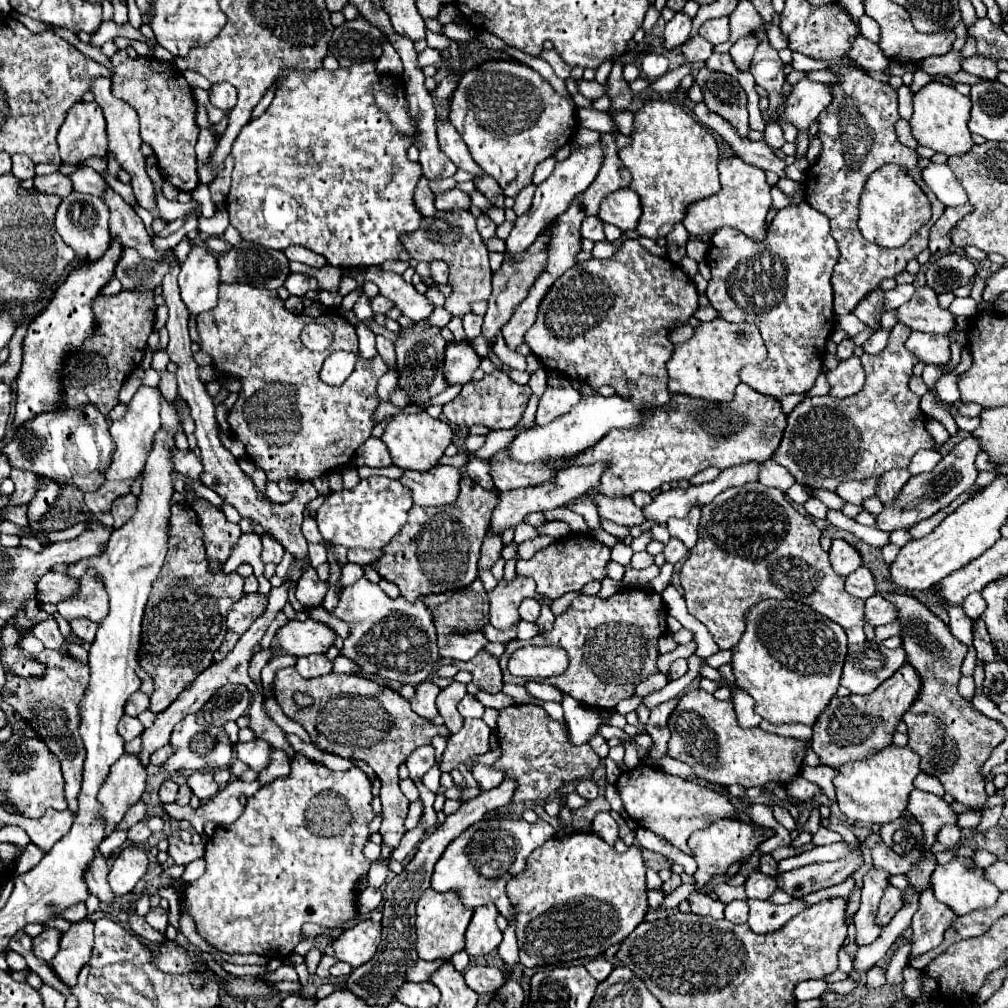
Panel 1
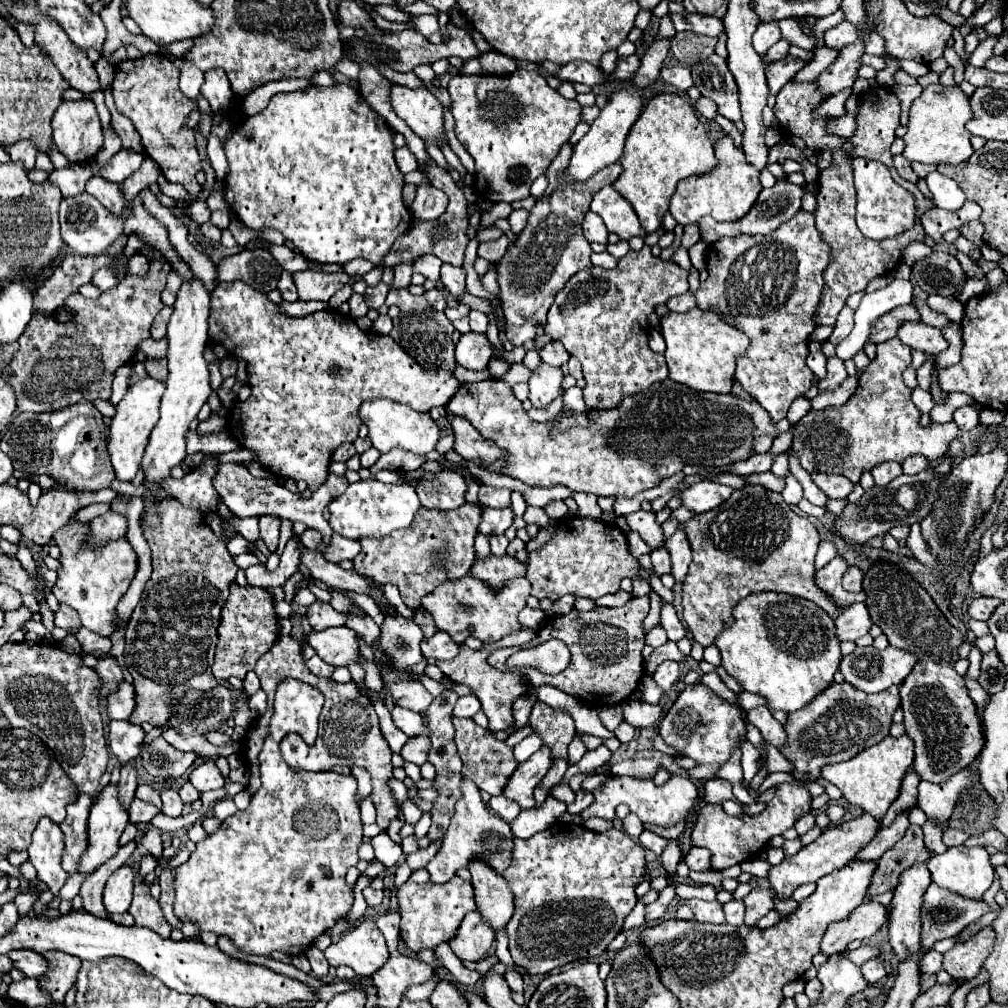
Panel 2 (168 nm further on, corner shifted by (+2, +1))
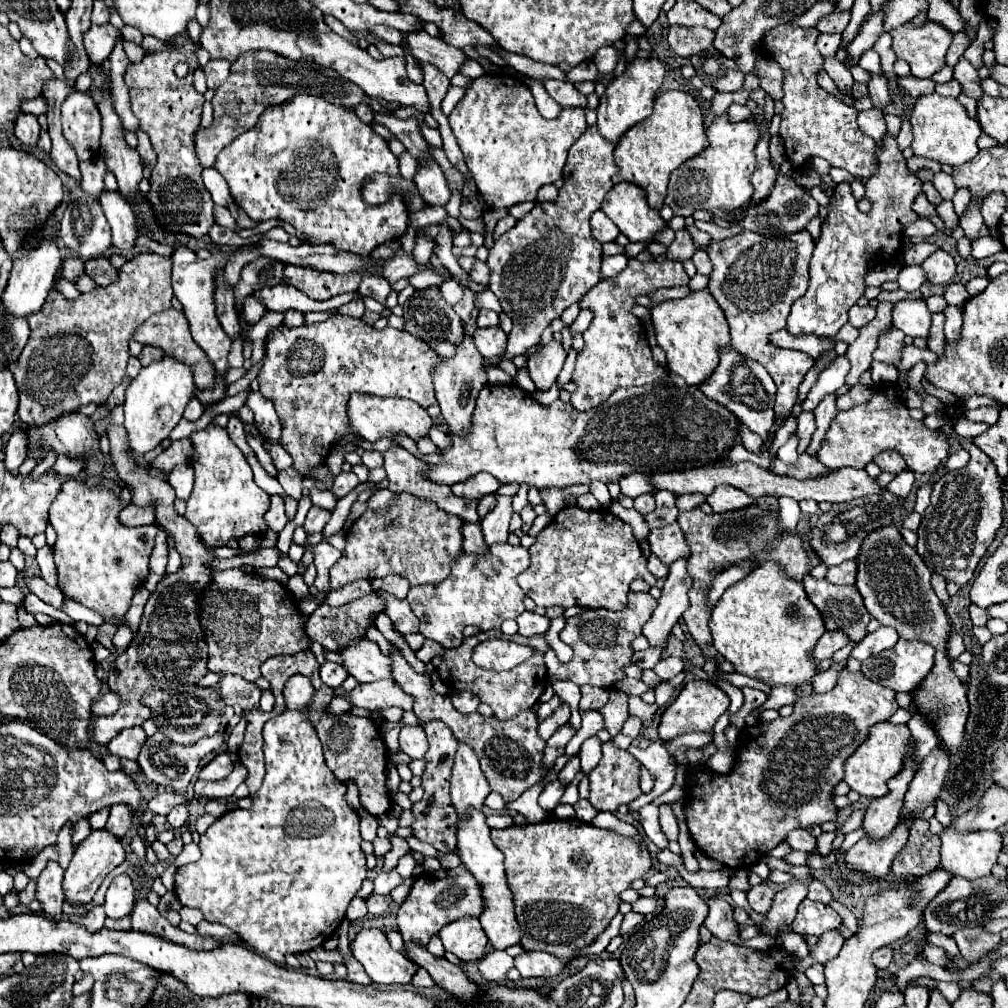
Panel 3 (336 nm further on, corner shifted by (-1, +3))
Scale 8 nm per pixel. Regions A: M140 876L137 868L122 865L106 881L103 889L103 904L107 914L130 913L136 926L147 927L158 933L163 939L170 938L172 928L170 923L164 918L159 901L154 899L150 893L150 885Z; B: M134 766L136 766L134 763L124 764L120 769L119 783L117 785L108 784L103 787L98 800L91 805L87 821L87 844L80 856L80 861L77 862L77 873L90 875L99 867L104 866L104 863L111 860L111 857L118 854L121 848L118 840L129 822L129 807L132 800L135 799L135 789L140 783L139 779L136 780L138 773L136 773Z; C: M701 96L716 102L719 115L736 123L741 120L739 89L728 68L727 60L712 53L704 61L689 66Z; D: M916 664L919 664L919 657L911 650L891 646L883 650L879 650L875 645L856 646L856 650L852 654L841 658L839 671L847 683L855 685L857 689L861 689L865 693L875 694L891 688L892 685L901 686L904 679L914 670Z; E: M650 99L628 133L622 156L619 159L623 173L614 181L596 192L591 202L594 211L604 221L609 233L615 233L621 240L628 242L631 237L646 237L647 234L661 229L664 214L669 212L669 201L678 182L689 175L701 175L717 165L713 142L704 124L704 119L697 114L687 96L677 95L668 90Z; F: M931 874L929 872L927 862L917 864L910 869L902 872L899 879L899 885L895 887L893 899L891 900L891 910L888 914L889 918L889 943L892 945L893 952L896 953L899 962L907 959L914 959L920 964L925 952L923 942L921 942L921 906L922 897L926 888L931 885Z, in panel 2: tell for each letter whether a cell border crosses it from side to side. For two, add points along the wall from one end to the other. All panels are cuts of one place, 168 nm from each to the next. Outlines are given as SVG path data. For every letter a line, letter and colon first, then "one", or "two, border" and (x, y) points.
A: two, border (137, 870), (132, 880), (132, 897), (127, 909), (128, 911)
B: two, border (117, 784), (117, 800), (127, 812)
C: one
D: one
E: two, border (612, 186), (631, 204), (641, 226), (647, 233)
F: one

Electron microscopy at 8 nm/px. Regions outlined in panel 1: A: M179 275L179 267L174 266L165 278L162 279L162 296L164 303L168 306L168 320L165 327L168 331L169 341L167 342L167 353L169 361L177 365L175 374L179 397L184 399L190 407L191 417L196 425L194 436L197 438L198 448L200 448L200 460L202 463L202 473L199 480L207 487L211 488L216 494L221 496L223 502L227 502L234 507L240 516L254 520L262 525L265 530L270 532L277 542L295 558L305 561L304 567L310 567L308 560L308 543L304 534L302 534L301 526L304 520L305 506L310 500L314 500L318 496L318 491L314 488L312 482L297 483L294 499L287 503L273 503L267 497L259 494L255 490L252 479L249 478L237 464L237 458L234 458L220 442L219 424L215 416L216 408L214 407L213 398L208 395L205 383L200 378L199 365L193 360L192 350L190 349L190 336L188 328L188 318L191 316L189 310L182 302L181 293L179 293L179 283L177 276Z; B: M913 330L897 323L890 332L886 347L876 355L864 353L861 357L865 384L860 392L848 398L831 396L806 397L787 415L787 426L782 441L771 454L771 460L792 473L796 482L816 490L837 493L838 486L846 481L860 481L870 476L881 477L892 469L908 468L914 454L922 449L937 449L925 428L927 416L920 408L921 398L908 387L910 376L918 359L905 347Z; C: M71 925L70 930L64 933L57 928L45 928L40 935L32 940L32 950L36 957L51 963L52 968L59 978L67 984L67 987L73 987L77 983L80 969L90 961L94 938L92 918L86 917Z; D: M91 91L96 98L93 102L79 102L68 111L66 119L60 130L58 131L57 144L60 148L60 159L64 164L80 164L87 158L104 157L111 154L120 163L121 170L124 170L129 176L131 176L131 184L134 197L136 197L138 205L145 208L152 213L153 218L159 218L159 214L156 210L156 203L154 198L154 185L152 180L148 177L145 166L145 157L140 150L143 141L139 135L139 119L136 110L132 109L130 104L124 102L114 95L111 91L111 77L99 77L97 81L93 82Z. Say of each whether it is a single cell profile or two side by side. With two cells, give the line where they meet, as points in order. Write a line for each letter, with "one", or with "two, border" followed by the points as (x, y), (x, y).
A: one
B: one
C: two, border (63, 933), (59, 938), (58, 949), (50, 959), (51, 962)
D: two, border (94, 101), (102, 110), (109, 153)

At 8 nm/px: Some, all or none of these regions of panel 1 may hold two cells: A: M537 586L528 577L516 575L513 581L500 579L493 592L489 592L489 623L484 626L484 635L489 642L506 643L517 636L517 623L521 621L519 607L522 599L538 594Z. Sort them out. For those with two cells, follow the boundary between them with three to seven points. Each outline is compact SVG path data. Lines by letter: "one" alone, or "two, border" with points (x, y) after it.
A: two, border (489, 623), (500, 630), (516, 625)

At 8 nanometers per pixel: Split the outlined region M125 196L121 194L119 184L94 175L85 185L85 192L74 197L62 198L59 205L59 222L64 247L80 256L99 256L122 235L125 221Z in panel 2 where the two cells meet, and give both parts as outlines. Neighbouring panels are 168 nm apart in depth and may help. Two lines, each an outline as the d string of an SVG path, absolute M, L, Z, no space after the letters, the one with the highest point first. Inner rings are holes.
M100 174L94 175L87 181L85 192L100 201L113 216L123 215L126 211L125 196L121 194L119 184L103 179Z
M88 192L75 195L74 197L62 198L59 205L59 222L61 225L61 237L64 247L80 256L99 256L112 245L117 237L122 235L122 226L126 213L113 216Z

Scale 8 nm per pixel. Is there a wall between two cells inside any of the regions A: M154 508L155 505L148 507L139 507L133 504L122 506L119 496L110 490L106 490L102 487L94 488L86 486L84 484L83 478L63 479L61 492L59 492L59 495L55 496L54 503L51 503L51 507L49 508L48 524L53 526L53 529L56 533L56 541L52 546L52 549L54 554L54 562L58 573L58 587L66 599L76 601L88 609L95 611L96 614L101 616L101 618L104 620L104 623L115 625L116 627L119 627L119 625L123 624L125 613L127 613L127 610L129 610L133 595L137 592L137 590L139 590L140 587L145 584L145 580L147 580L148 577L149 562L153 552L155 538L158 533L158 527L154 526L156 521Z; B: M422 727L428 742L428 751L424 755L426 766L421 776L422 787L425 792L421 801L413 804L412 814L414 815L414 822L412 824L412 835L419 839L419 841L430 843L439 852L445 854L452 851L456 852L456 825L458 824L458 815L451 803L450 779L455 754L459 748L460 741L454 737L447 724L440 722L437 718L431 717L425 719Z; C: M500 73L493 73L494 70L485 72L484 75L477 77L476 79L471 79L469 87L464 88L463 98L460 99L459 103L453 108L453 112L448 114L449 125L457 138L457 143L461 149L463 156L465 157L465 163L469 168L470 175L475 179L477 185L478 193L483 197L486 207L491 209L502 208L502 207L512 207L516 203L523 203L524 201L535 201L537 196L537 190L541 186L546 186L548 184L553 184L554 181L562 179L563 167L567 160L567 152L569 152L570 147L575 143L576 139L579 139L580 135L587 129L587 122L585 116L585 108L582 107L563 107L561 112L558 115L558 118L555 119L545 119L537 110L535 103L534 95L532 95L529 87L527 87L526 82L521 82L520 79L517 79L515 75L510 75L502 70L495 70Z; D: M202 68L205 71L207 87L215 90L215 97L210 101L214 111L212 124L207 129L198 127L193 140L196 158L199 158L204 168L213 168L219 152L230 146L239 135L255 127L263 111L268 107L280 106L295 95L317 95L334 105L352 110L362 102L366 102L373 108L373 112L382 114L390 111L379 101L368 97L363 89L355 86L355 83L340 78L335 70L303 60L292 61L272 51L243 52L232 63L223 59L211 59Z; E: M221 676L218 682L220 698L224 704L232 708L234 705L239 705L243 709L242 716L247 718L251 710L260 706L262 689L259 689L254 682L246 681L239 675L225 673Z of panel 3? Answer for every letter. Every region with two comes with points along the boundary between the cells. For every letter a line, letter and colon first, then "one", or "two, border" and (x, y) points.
A: two, border (122, 506), (117, 518), (125, 526), (153, 525)
B: one
C: one
D: two, border (232, 63), (229, 66), (229, 73), (216, 90)
E: one

